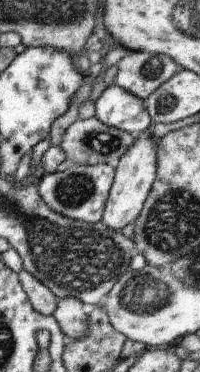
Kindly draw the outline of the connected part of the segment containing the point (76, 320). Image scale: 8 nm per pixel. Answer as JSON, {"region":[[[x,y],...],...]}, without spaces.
{"region":[[[77,298],[58,299],[52,313],[65,339],[75,339],[86,332],[87,308]]]}

